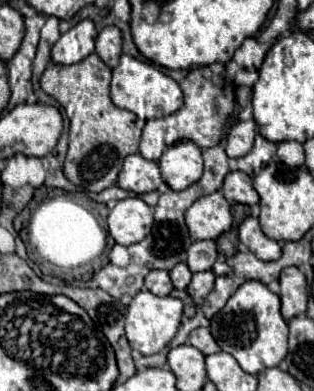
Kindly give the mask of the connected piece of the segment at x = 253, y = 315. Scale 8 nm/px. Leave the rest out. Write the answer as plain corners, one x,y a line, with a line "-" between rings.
245,281
211,319
211,335
221,351
233,355
245,373
257,375
263,369
277,367
287,355
287,323
281,317
281,299
261,281

